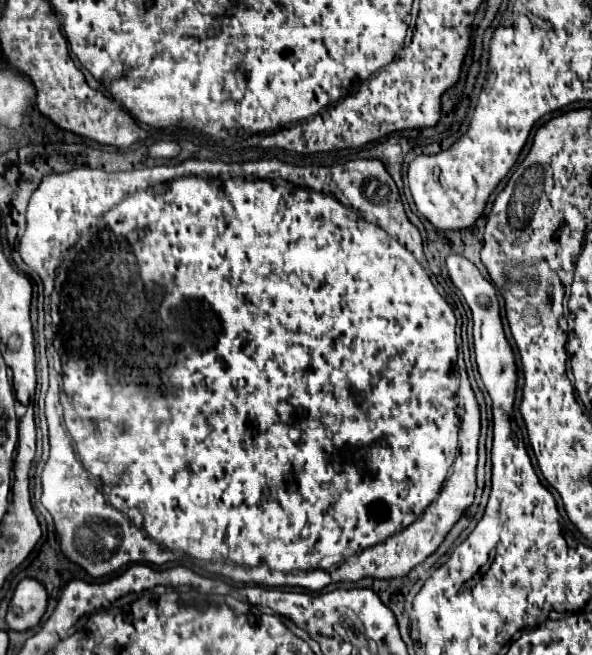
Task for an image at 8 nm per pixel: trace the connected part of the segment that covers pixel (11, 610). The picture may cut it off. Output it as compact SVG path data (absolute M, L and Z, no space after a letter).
M22 579L14 589L8 605L6 625L12 631L28 631L36 627L46 611L46 589L36 579Z

